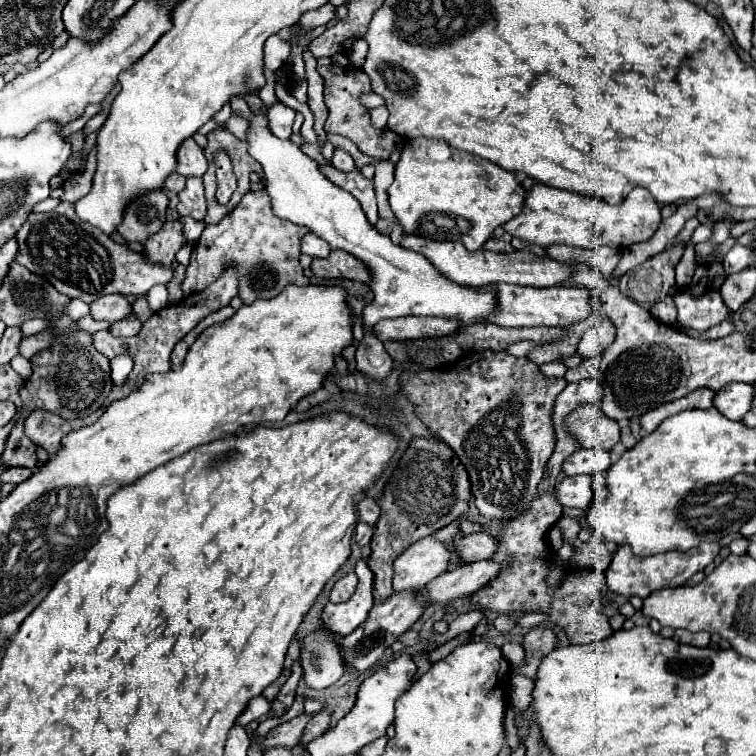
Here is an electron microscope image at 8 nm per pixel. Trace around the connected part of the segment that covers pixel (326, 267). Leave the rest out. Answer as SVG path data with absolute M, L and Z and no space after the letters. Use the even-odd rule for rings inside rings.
M332 251L326 259L314 259L310 269L320 279L352 279L362 283L368 283L370 279L366 267L344 251Z

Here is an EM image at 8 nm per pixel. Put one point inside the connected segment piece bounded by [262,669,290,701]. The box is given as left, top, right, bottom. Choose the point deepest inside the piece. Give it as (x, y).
(271, 691)

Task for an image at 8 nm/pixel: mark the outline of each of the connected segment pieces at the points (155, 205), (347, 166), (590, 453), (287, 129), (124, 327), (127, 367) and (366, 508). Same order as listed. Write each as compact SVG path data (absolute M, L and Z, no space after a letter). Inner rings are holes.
M166 191L138 197L138 201L134 201L134 205L126 209L126 219L122 221L118 233L128 243L144 245L166 223L166 209L168 209Z
M336 149L336 151L334 151L332 165L334 165L338 171L344 171L344 173L352 173L352 171L356 171L356 165L354 165L352 157L350 157L346 151L342 151L342 149Z
M580 447L576 453L570 455L570 459L564 461L562 471L566 475L596 475L596 473L606 473L612 465L610 453L608 451L596 451L596 449L584 449Z
M276 103L268 109L268 121L270 121L270 131L280 137L280 139L290 139L292 135L292 123L294 123L294 109Z
M132 313L130 317L126 317L124 321L118 321L118 323L114 323L112 327L110 327L110 333L114 335L114 337L132 337L132 335L136 335L138 331L140 331L140 327L142 327L142 323L136 319L136 315Z
M114 357L114 361L110 361L110 365L112 365L112 381L114 381L114 385L124 385L130 371L132 371L132 365L134 365L130 361L130 357Z
M364 497L362 501L358 501L356 505L358 509L358 519L368 523L368 525L374 525L378 521L378 515L380 515L380 509L376 505L376 501L372 497Z

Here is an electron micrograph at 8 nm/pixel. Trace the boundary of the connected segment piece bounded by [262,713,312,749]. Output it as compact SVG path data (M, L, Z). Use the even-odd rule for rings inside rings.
M302 713L298 717L294 717L292 721L288 723L282 723L278 725L276 729L272 729L266 739L262 741L262 749L268 749L268 747L296 747L300 745L300 739L302 739L302 731L306 727L306 723L312 719L312 715L308 713Z

